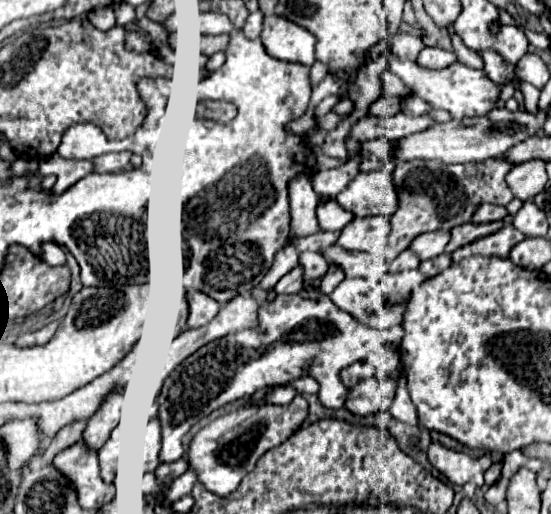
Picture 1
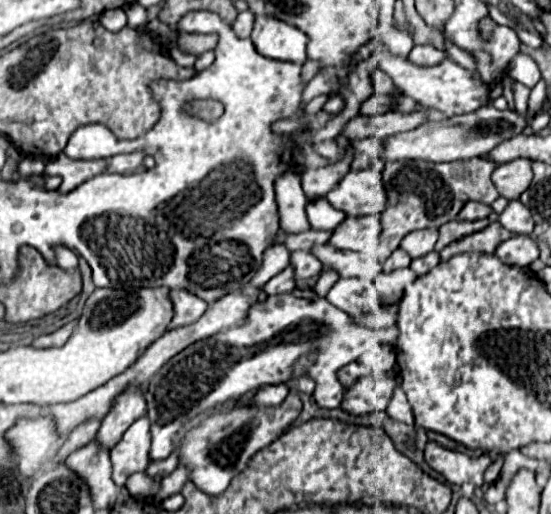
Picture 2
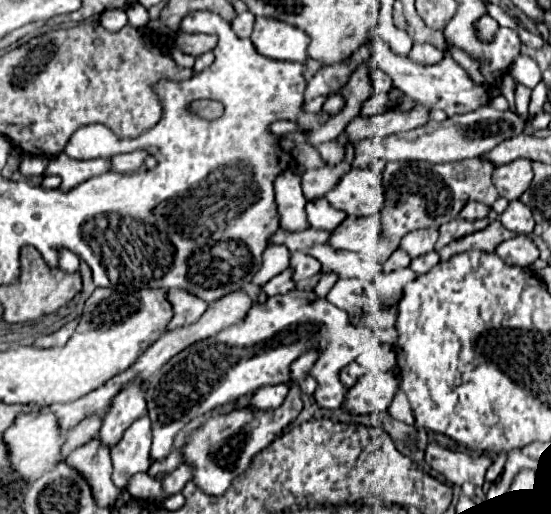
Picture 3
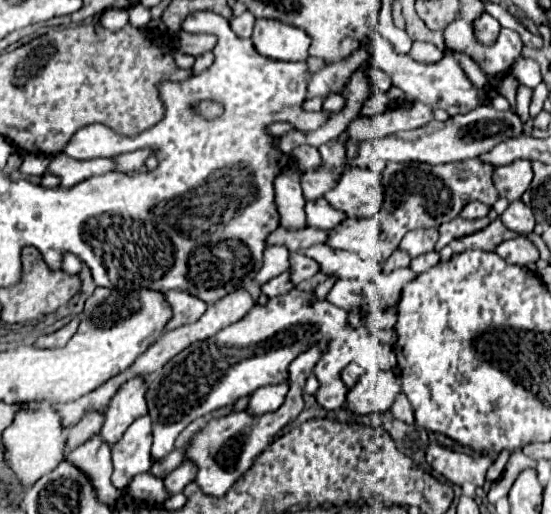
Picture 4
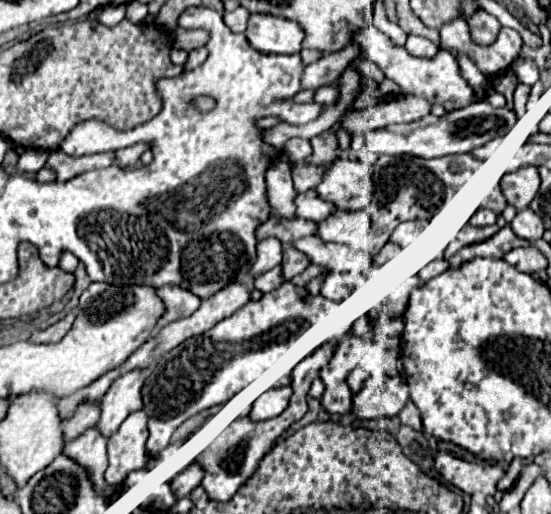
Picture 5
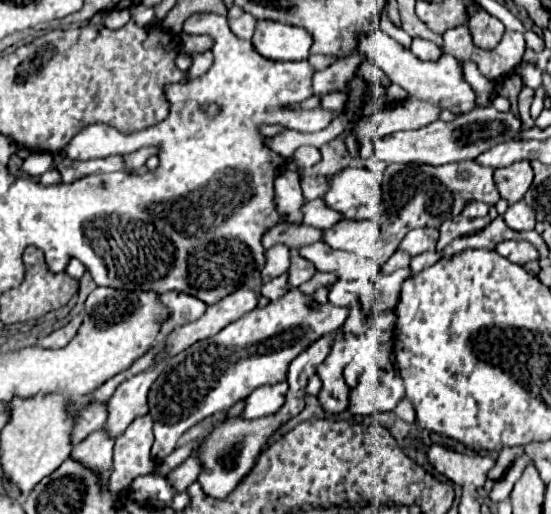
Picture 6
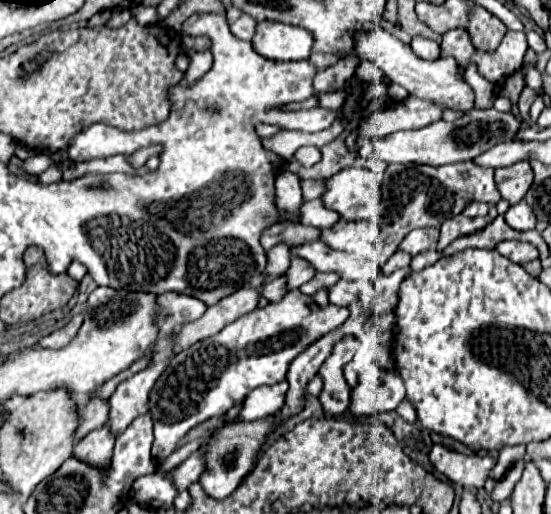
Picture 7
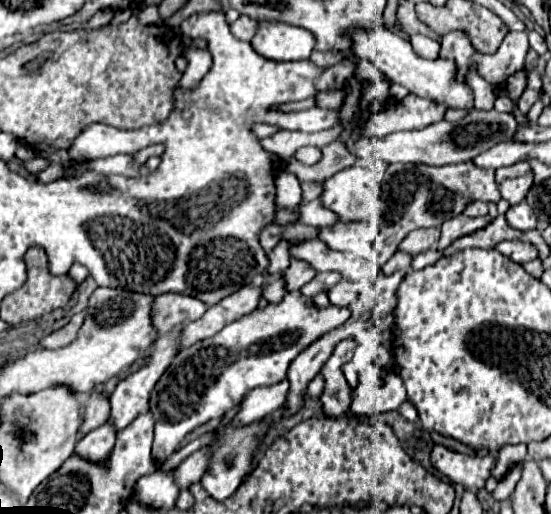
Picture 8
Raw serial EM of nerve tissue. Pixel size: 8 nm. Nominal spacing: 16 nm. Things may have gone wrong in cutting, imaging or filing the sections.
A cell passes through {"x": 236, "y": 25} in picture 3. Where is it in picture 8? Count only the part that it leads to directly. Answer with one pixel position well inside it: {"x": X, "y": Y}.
{"x": 245, "y": 27}

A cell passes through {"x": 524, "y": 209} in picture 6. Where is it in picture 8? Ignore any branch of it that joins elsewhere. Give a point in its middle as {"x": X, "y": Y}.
{"x": 521, "y": 217}

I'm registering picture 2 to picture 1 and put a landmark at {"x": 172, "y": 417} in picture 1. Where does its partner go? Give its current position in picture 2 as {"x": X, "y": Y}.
{"x": 160, "y": 415}

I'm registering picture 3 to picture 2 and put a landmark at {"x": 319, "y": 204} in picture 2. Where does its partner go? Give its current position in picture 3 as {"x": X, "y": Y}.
{"x": 319, "y": 204}

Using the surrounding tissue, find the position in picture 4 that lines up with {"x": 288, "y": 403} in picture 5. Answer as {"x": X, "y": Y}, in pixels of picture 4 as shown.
{"x": 284, "y": 400}

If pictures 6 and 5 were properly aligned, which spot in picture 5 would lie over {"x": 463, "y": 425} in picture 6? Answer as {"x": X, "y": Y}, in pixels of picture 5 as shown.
{"x": 473, "y": 434}

